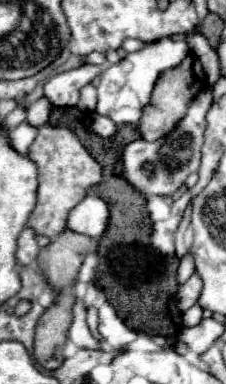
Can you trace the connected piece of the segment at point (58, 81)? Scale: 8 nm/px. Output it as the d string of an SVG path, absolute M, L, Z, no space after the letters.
M86 64L82 68L56 74L50 80L46 80L44 96L54 106L76 106L80 88L92 82L92 78L100 74L102 74L102 66L96 66L96 64Z

